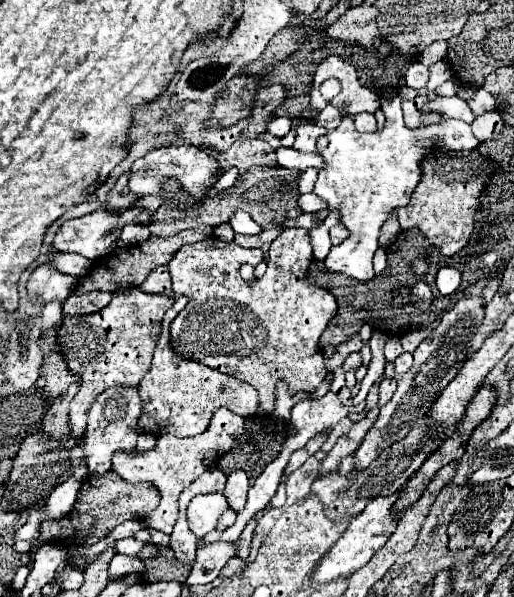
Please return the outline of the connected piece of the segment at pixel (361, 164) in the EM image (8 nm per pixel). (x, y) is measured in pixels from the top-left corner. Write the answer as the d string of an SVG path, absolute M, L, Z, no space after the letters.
M383 89L381 91L381 109L387 117L385 127L381 131L373 131L373 133L359 133L355 129L353 119L345 117L340 125L335 129L326 129L318 127L313 123L303 123L297 127L297 139L293 149L301 151L301 153L317 152L317 139L322 135L328 137L329 143L327 149L319 151L321 157L325 159L327 167L319 171L319 179L315 185L315 191L319 197L323 197L329 203L329 211L339 211L341 213L341 221L343 225L351 231L349 239L343 241L337 247L331 247L327 259L325 259L325 269L327 271L337 271L337 273L345 273L353 279L359 281L369 281L375 277L373 271L373 255L379 249L379 231L381 225L385 223L387 215L391 211L395 211L397 207L405 207L417 187L417 183L421 181L421 163L433 155L433 151L463 151L463 149L475 149L479 145L479 141L475 139L471 125L463 123L461 119L449 119L445 117L441 123L435 125L427 125L425 129L407 129L403 123L403 113L401 113L401 99L397 97L397 93L393 89Z

